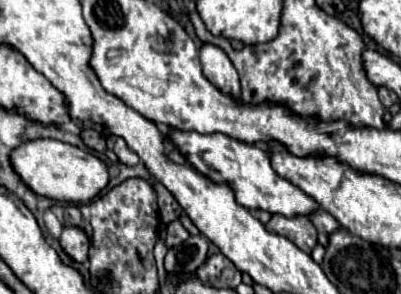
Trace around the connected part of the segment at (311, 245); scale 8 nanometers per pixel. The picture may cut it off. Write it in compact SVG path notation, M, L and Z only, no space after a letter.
M273 215L271 221L265 227L271 233L285 235L289 241L293 241L305 253L311 253L317 245L317 229L307 217L287 219L287 217L281 217L281 215Z

